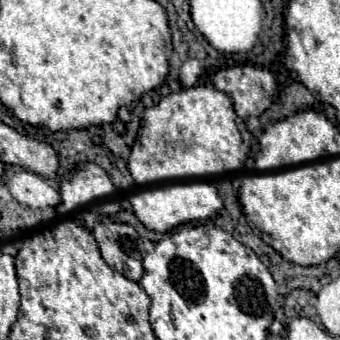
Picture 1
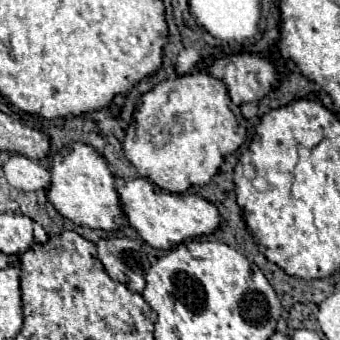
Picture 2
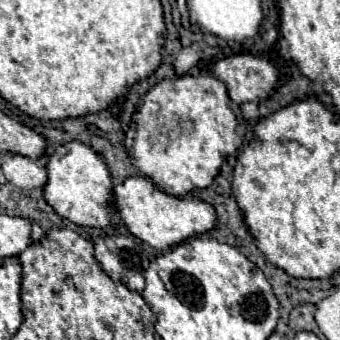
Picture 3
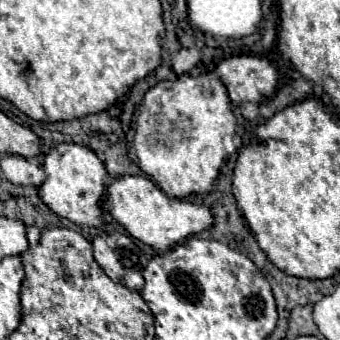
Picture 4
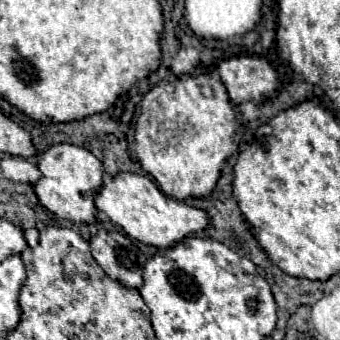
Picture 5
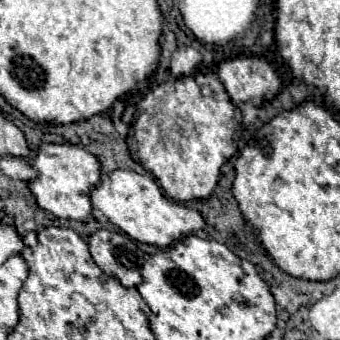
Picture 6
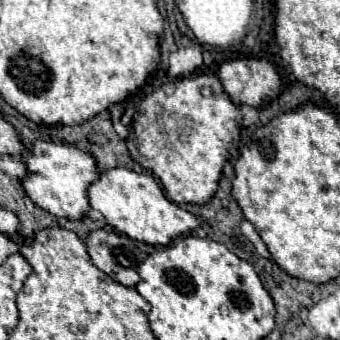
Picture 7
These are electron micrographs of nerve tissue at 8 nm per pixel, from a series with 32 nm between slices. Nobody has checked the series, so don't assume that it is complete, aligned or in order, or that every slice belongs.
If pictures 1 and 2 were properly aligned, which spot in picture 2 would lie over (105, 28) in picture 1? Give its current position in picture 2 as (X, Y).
(102, 19)

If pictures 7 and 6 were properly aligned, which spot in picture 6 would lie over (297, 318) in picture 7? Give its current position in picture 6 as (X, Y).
(297, 318)

